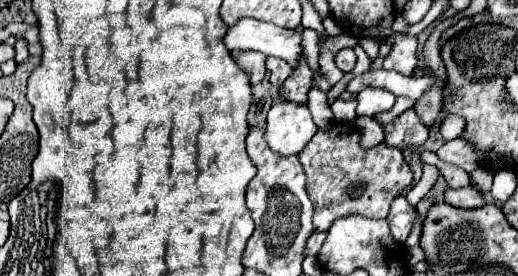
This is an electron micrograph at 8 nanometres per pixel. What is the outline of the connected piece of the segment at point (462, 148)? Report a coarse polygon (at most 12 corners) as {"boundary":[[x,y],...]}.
{"boundary":[[462,138],[446,142],[438,158],[464,164],[466,172],[478,168],[480,154]]}

